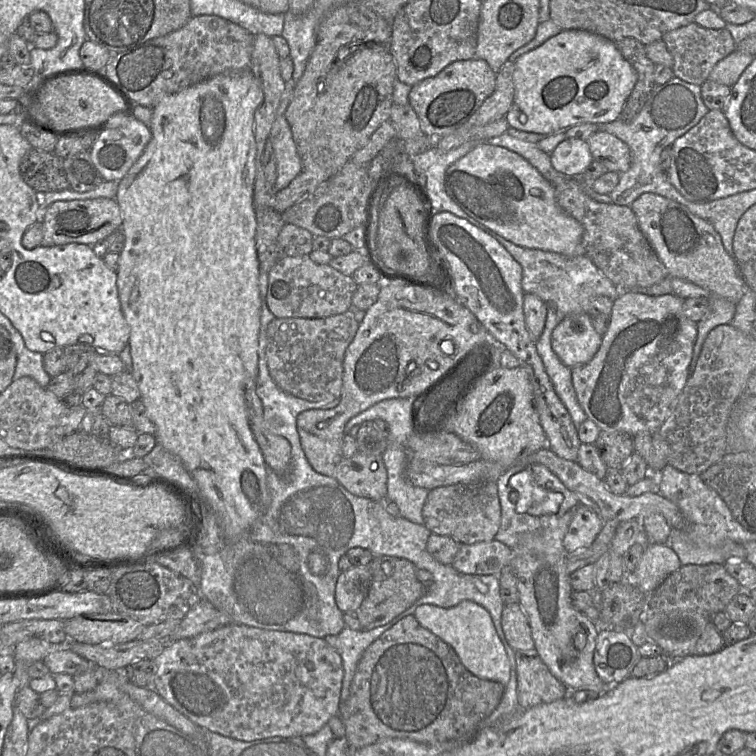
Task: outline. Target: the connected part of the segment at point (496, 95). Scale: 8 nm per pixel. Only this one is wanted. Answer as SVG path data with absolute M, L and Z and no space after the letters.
M506 61L496 74L493 93L485 99L479 109L467 120L468 125L484 126L505 118L514 99L513 71L515 61Z

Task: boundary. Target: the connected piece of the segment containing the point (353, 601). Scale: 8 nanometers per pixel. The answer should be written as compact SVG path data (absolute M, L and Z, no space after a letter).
M368 565L352 566L340 572L335 587L335 602L342 613L356 611L367 596L371 583Z

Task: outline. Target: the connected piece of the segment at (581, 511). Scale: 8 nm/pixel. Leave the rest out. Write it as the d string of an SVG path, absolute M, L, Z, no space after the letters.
M578 504L564 537L567 553L588 548L601 532L604 520L588 507Z

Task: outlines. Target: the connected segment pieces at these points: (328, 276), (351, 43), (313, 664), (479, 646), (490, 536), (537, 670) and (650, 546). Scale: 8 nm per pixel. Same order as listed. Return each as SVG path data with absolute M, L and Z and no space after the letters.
M308 255L283 257L269 272L267 304L275 318L325 318L347 311L357 286L351 276L342 274L329 264L317 264Z
M354 24L332 26L328 29L328 36L317 39L304 72L295 83L293 97L283 115L301 160L301 171L287 187L273 195L274 209L280 214L334 176L356 151L366 145L372 133L390 118L396 66L389 44L364 42L363 38L364 31Z
M228 623L216 629L201 633L192 638L168 642L162 652L153 659L154 677L152 687L178 712L201 728L206 728L222 736L241 740L255 741L270 737L303 737L319 731L329 719L339 712L340 691L343 681L343 664L338 652L330 647L323 638L307 634L263 630L237 623Z
M462 601L451 608L426 604L417 607L414 617L421 626L450 645L473 675L507 686L510 680L510 662L492 618L484 607L472 601Z
M496 482L454 484L429 491L422 510L424 526L431 533L447 536L461 544L494 540L501 522L501 507Z
M517 652L516 673L520 709L572 697L570 689L550 672L537 652Z
M647 542L635 571L627 575L644 594L651 594L681 566L677 554L668 544Z

